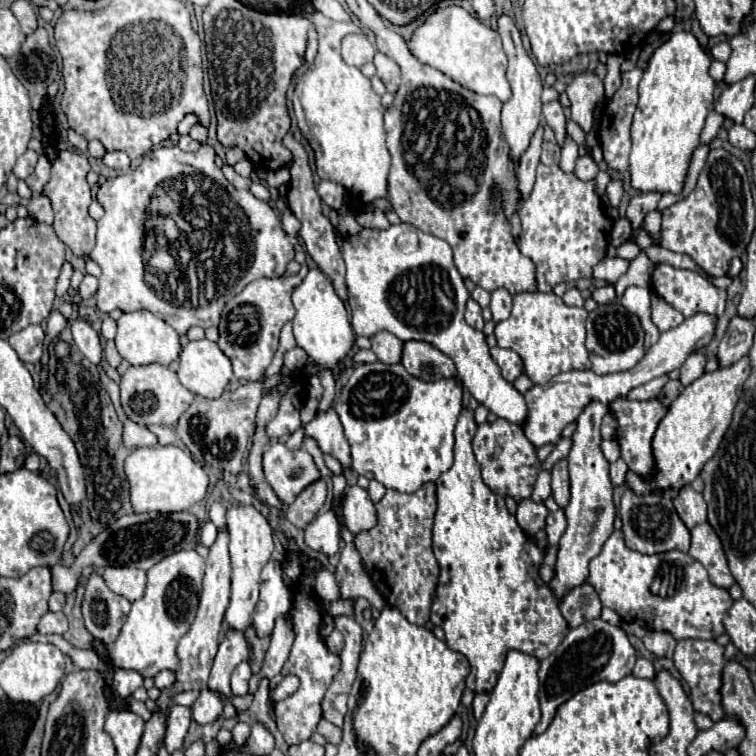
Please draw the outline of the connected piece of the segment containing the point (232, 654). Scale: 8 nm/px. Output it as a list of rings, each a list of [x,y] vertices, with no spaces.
[[[232,627],[226,629],[222,635],[218,653],[214,657],[214,663],[212,663],[208,687],[224,693],[226,697],[232,697],[230,695],[230,675],[236,669],[236,665],[246,659],[248,659],[248,645],[246,645],[244,633]]]

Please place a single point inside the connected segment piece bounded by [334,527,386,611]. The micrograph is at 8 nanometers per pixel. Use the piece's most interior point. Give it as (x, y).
(354, 582)

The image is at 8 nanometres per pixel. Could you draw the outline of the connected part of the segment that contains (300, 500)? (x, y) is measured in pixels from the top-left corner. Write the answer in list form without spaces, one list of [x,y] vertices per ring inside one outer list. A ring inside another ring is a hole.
[[[318,479],[310,483],[298,497],[296,501],[288,507],[288,521],[294,523],[300,529],[306,529],[306,525],[316,517],[316,513],[322,509],[326,501],[326,481]]]

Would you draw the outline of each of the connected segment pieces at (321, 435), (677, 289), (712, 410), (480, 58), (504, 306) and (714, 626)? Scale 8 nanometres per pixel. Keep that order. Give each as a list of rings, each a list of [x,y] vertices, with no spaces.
[[[328,409],[326,413],[318,413],[306,425],[306,435],[314,437],[320,445],[322,453],[336,457],[344,469],[352,467],[350,445],[348,445],[344,433],[342,433],[342,425],[340,425],[334,409]]]
[[[660,263],[654,267],[652,271],[652,281],[650,281],[650,289],[662,297],[668,305],[672,305],[676,311],[680,311],[684,317],[692,317],[696,313],[708,313],[714,317],[720,317],[724,313],[724,305],[726,305],[726,291],[724,289],[716,289],[710,281],[706,281],[702,275],[688,271],[688,269],[676,269],[672,265]]]
[[[742,357],[740,361],[736,361],[730,367],[718,367],[712,373],[704,373],[700,379],[696,379],[694,383],[690,383],[670,405],[666,417],[660,421],[658,431],[652,439],[652,451],[654,451],[654,459],[656,459],[656,475],[654,479],[646,481],[642,477],[636,477],[634,473],[628,471],[628,485],[634,493],[638,495],[646,495],[658,489],[680,489],[688,483],[692,483],[704,463],[716,453],[730,421],[732,421],[732,413],[734,407],[740,399],[742,393],[742,385],[750,375],[750,361],[748,357]]]
[[[448,5],[434,9],[412,31],[408,47],[418,61],[442,71],[478,95],[494,95],[500,101],[510,97],[510,85],[506,81],[506,57],[500,35],[490,25],[484,25],[480,19],[472,17],[464,7]]]
[[[496,289],[492,293],[492,301],[490,301],[490,309],[494,315],[494,321],[504,321],[510,317],[512,311],[512,295],[506,289]]]
[[[620,519],[602,553],[590,561],[590,585],[598,591],[604,607],[614,609],[624,621],[642,619],[652,631],[668,631],[674,639],[718,639],[724,633],[722,617],[732,607],[728,589],[714,585],[704,565],[684,551],[642,555],[624,545]]]

